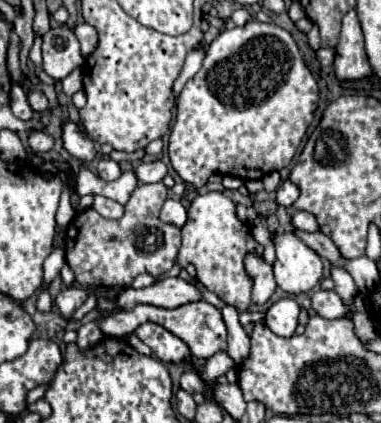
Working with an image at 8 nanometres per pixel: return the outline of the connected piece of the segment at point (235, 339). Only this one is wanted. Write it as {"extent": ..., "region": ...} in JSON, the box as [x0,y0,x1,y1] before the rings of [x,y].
{"extent":[221,306,249,366],"region":[[[225,306],[221,310],[223,320],[227,324],[227,332],[229,332],[229,346],[227,346],[227,354],[229,358],[233,358],[235,366],[239,366],[247,356],[249,356],[249,336],[245,334],[241,322],[239,322],[239,314],[233,306]]]}

